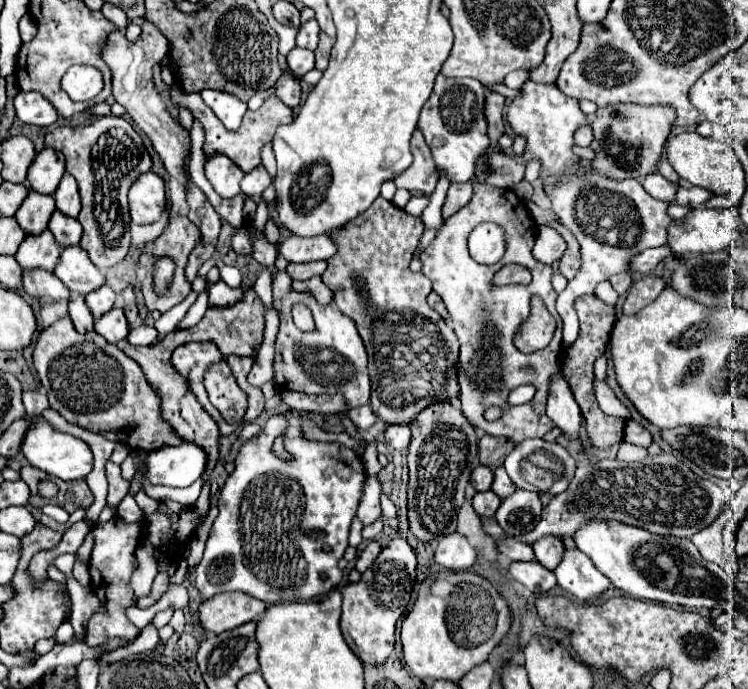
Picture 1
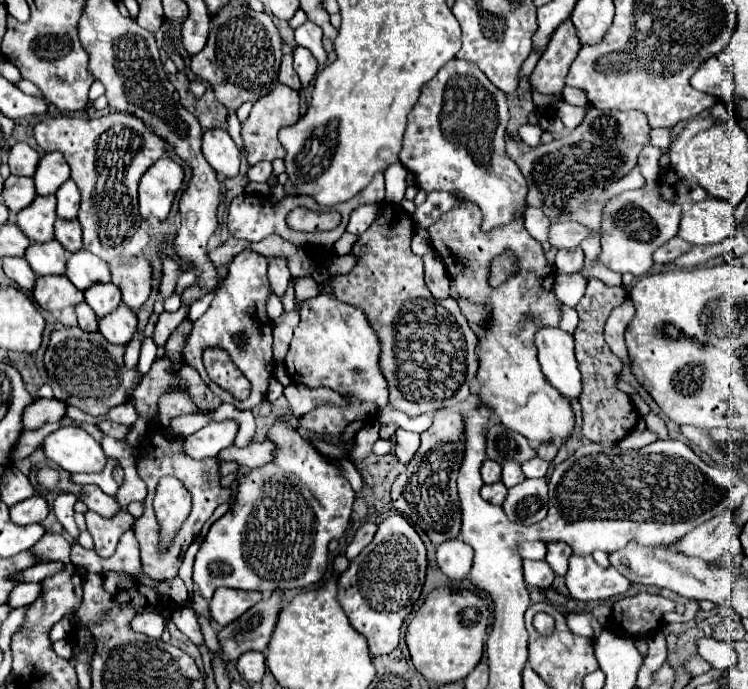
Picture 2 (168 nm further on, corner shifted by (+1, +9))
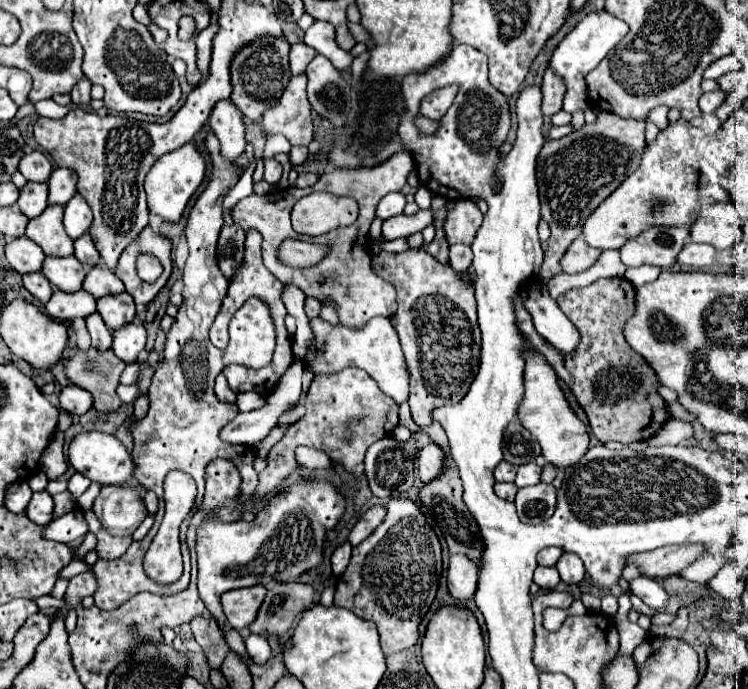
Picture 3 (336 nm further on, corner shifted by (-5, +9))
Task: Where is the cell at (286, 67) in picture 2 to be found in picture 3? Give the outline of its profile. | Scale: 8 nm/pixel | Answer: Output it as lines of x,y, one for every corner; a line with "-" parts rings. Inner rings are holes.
304,42
294,44
294,46
290,48
290,70
292,70
292,74
294,74
294,76
302,74
314,56
316,56
316,50
314,50
314,48
306,46

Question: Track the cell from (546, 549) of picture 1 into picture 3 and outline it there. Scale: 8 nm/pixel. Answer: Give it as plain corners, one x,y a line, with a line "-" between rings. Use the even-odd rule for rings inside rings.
564,552
560,556
560,560
556,564
556,570
560,572
560,578
566,584
576,584
576,582
580,582
584,578
584,564
572,552

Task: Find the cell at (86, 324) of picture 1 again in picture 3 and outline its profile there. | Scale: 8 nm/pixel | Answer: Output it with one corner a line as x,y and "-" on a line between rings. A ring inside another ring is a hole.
98,312
90,314
86,318
86,326
88,326
88,332
92,336
92,346
98,348
98,350
106,350
112,346
112,330
106,328
102,316

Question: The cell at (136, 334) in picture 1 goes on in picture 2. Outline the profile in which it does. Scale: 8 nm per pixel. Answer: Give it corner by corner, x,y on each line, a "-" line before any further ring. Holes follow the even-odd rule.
134,336
132,344
128,344
126,352
124,352
124,364
126,364
126,368
136,368
138,356
140,356
140,336

